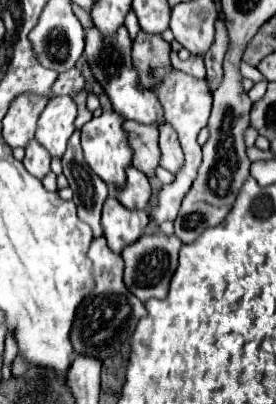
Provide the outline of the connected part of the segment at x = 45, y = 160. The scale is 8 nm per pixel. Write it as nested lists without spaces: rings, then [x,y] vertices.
[[[36,140],[26,146],[26,156],[22,164],[38,180],[42,180],[50,172],[50,156],[46,156],[46,150]]]

